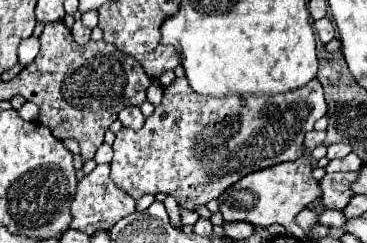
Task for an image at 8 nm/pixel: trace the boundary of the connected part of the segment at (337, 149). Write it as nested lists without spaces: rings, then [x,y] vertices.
[[[330,144],[328,146],[328,154],[326,154],[326,158],[328,160],[334,160],[334,158],[344,158],[346,154],[350,154],[350,144]]]

